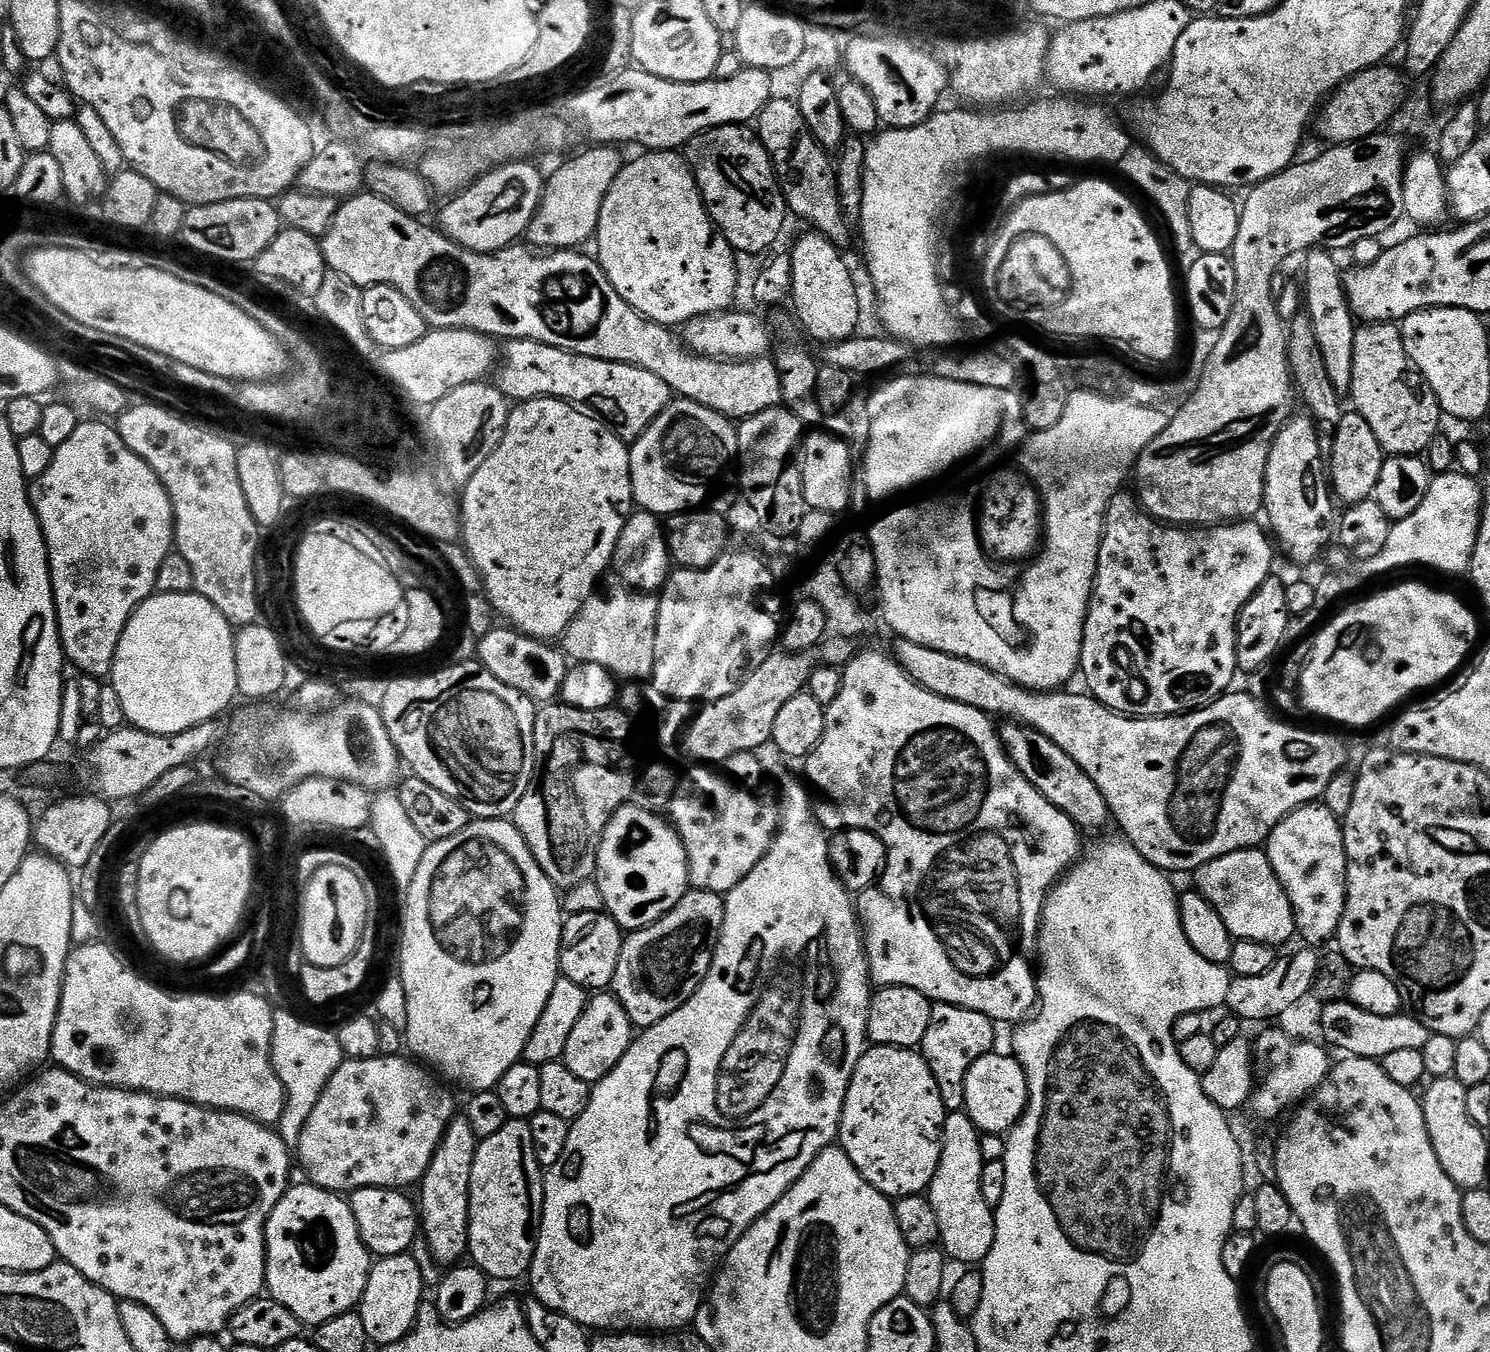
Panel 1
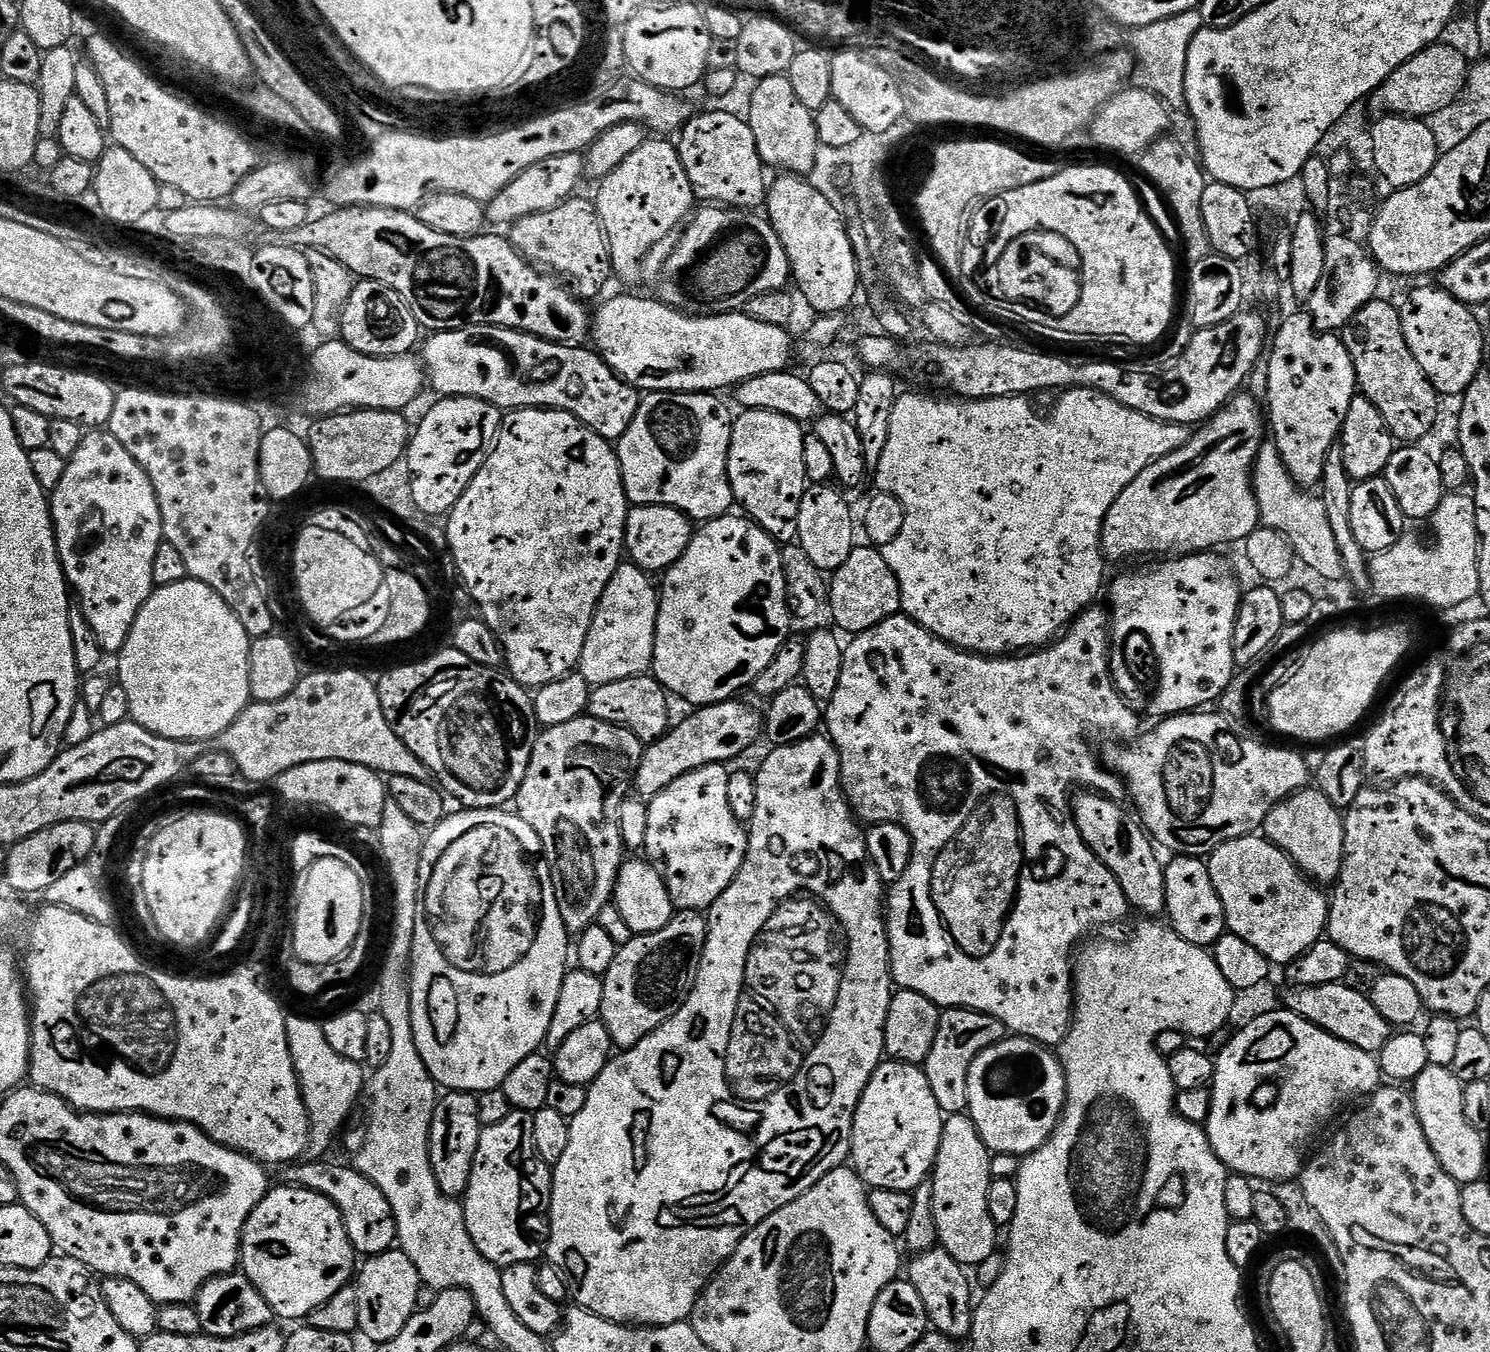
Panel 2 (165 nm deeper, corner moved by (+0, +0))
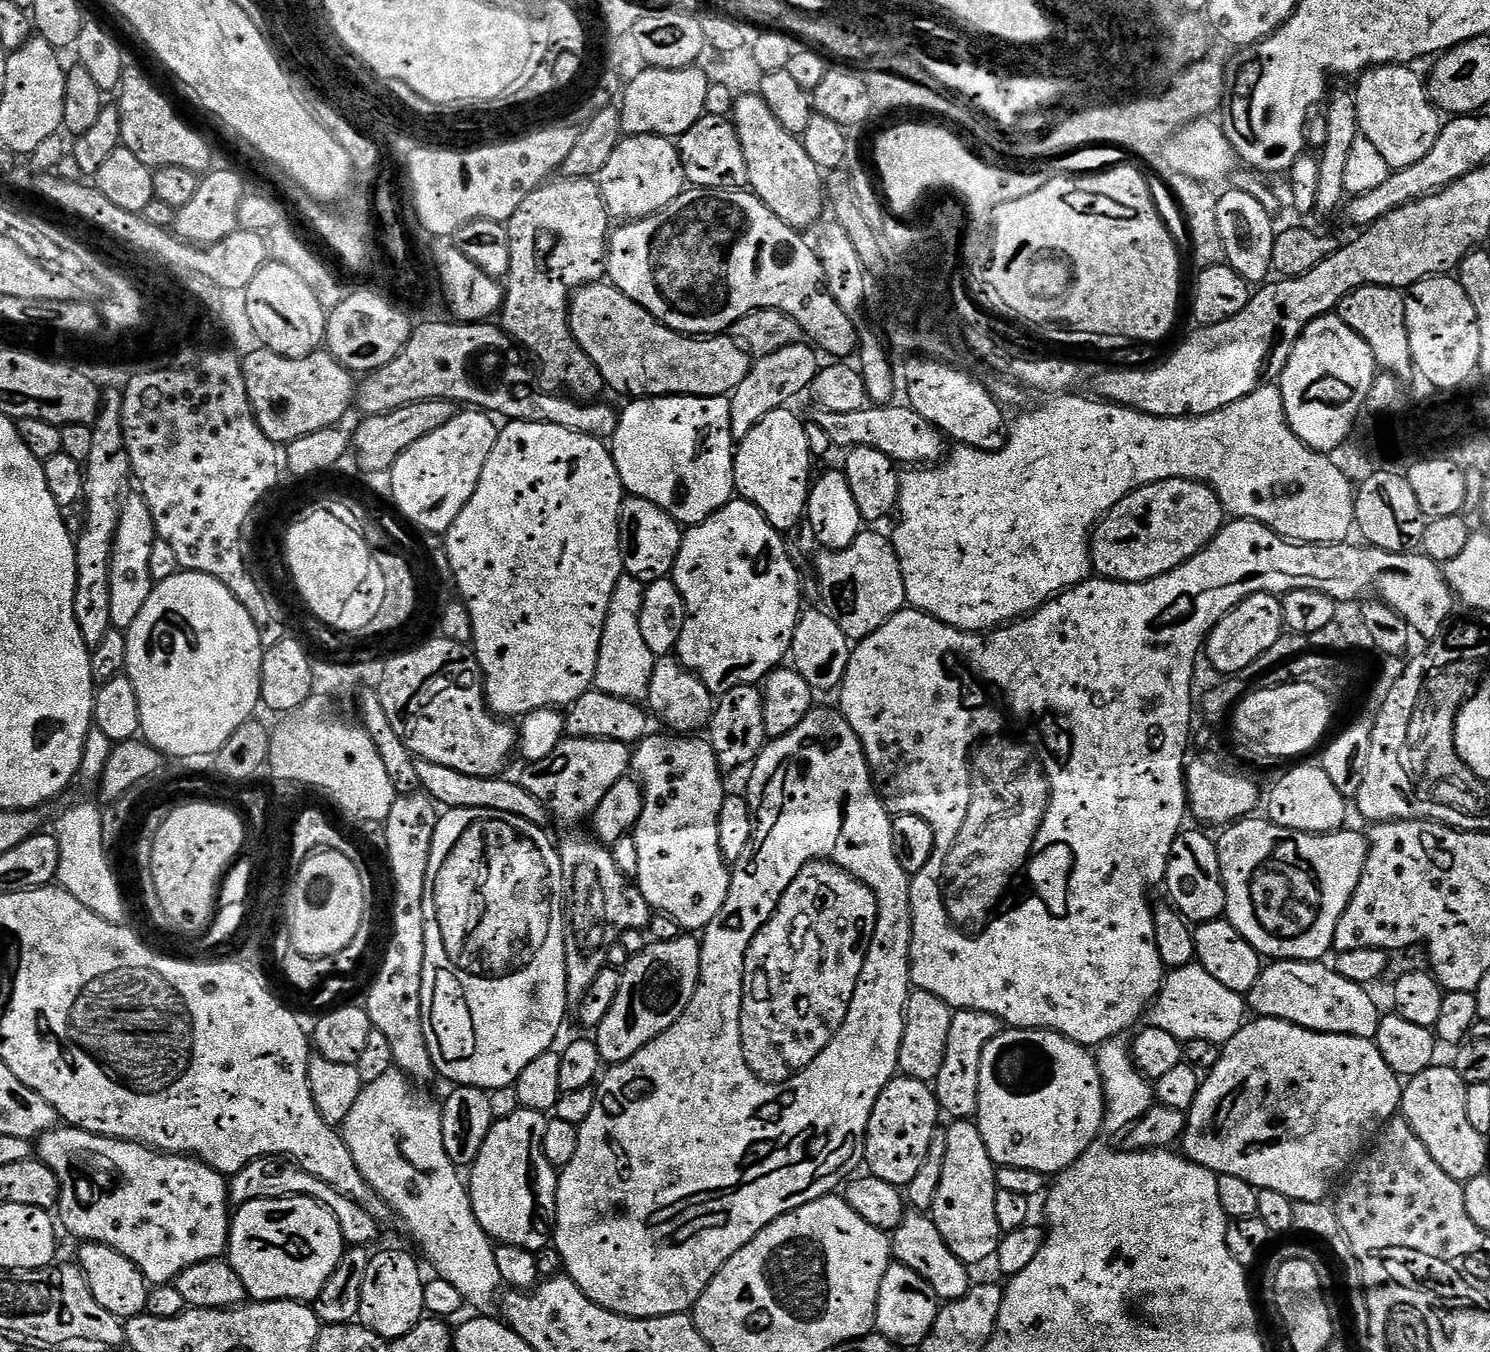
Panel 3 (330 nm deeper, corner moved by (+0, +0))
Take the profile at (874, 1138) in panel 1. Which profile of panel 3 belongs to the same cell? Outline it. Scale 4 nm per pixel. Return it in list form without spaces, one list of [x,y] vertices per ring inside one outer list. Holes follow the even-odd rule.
[[[897,1075],[884,1087],[870,1114],[862,1157],[866,1168],[868,1164],[867,1171],[882,1178],[882,1182],[907,1186],[910,1178],[914,1178],[914,1174],[918,1174],[918,1169],[922,1167],[926,1150],[930,1150],[930,1138],[934,1138],[938,1130],[939,1124],[936,1123],[939,1120],[942,1120],[942,1113],[935,1091],[921,1080]]]

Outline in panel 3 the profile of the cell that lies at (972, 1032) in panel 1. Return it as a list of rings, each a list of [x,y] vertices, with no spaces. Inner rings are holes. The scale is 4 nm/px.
[[[952,1012],[949,1036],[946,1038],[945,1057],[934,1081],[936,1100],[945,1117],[972,1120],[978,1106],[978,1070],[982,1066],[982,1050],[1002,1031],[1002,1021],[985,1012]]]

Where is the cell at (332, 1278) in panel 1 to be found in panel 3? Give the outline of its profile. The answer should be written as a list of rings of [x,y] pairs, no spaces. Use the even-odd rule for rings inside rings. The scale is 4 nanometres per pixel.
[[[287,1195],[282,1200],[246,1202],[235,1209],[228,1229],[226,1259],[253,1301],[314,1302],[345,1251],[338,1218],[325,1204],[308,1196]]]

